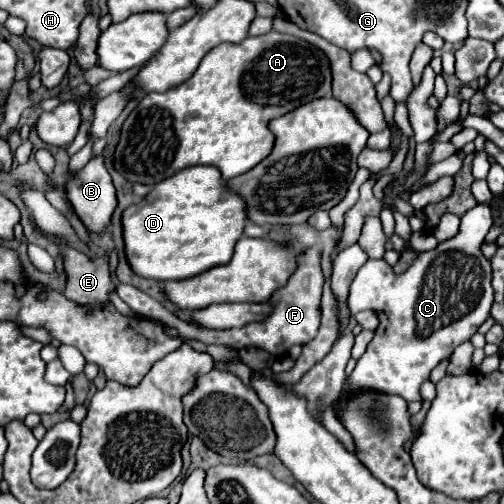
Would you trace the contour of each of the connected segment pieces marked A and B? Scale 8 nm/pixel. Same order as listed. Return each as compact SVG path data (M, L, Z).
M270 31L260 37L246 37L242 43L224 43L212 49L196 73L166 93L148 93L124 121L120 143L114 155L116 171L130 183L156 185L192 165L216 165L230 181L266 159L274 149L274 135L268 123L314 99L332 95L332 71L328 57L314 45L294 35Z
M92 157L84 169L68 175L68 199L88 231L104 233L110 227L118 199L102 157Z

